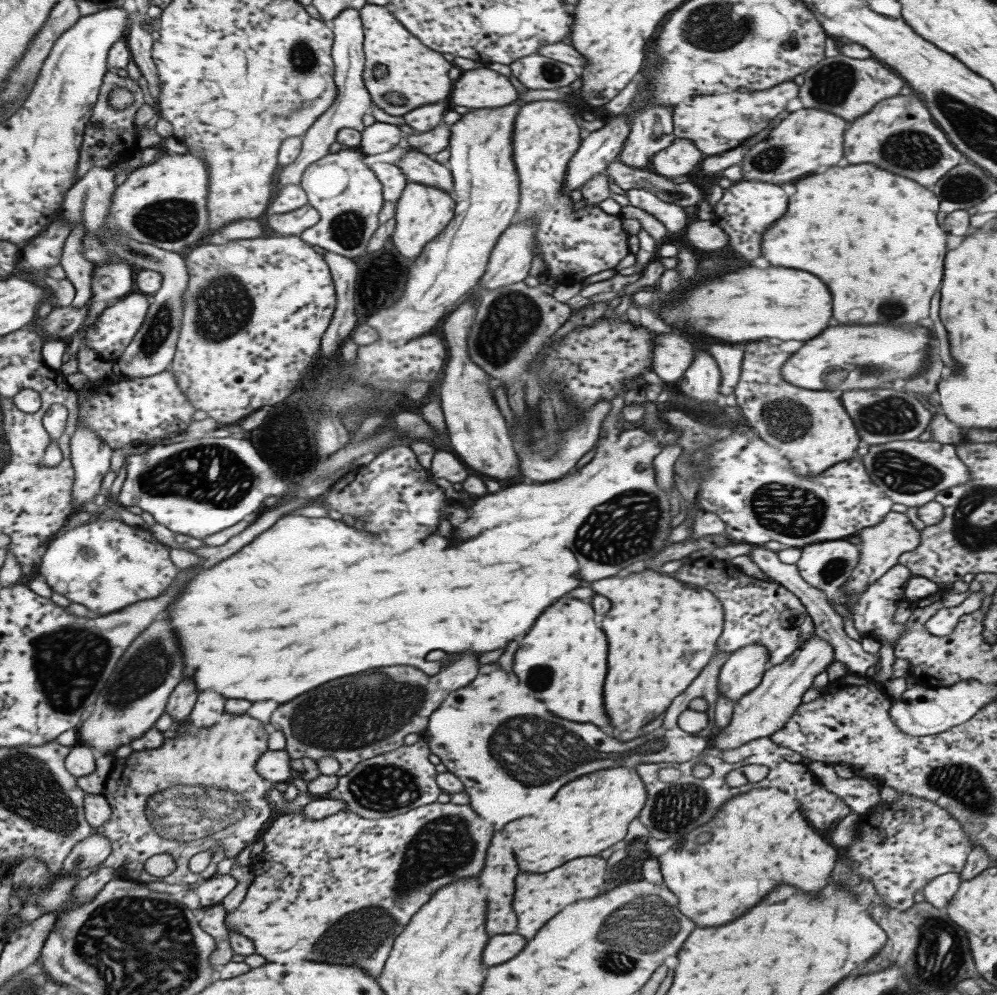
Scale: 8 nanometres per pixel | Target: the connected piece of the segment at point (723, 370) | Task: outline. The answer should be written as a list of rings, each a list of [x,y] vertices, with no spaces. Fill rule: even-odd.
[[[707,342],[707,352],[715,358],[715,362],[719,366],[720,383],[718,394],[720,394],[722,400],[724,396],[733,392],[734,386],[737,384],[740,375],[739,362],[741,362],[743,350],[733,348],[731,344]]]

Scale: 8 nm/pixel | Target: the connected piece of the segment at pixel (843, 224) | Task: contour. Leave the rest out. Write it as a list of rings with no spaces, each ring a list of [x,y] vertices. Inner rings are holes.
[[[859,164],[859,166],[831,166],[823,174],[813,174],[803,180],[797,180],[793,196],[789,196],[789,204],[785,214],[773,222],[773,226],[763,232],[763,244],[761,244],[761,256],[771,266],[785,266],[785,268],[797,268],[815,274],[819,280],[823,280],[833,296],[833,318],[839,324],[873,324],[873,322],[885,322],[885,324],[917,324],[919,318],[925,318],[929,314],[929,300],[937,292],[943,272],[943,254],[945,254],[945,232],[937,226],[937,198],[925,190],[926,187],[911,182],[907,178],[895,176],[887,170],[881,170],[871,164]]]

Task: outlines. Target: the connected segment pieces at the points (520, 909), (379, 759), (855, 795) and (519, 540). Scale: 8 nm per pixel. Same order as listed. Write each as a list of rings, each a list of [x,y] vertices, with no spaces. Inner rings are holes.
[[[597,856],[587,858],[573,858],[571,862],[565,862],[563,866],[549,870],[545,874],[523,874],[519,872],[515,876],[515,894],[511,908],[517,914],[517,934],[521,934],[525,940],[531,940],[533,934],[547,922],[551,916],[555,916],[565,905],[570,905],[583,898],[593,898],[599,894],[599,886],[603,884],[605,874],[605,860]]]
[[[419,738],[412,746],[404,746],[358,762],[347,774],[338,777],[333,790],[325,798],[342,800],[344,808],[361,818],[391,818],[406,814],[412,808],[431,804],[442,790],[436,783],[434,765],[429,763],[427,740]]]
[[[811,761],[809,768],[825,790],[840,798],[852,813],[869,813],[880,802],[878,786],[871,785],[865,778],[853,776],[841,779],[833,772],[832,765],[816,761]]]
[[[643,427],[620,430],[616,436],[611,450],[593,456],[583,468],[569,472],[569,476],[565,476],[565,478],[559,478],[555,482],[543,482],[543,484],[512,483],[511,486],[507,486],[495,494],[478,496],[469,506],[464,506],[460,500],[447,499],[443,494],[443,489],[433,484],[433,481],[428,477],[429,470],[417,464],[415,460],[409,460],[415,456],[405,446],[395,446],[389,450],[383,449],[366,465],[337,479],[323,494],[325,508],[336,510],[341,514],[349,514],[355,519],[361,518],[365,524],[365,528],[363,528],[365,532],[348,526],[341,519],[333,520],[328,516],[307,518],[291,512],[283,515],[267,530],[253,537],[249,544],[245,544],[233,556],[221,560],[219,564],[215,564],[211,568],[201,568],[184,586],[185,590],[180,590],[179,596],[173,602],[173,608],[169,610],[169,616],[173,618],[173,632],[179,638],[183,660],[185,660],[183,676],[191,676],[195,680],[195,686],[199,692],[215,686],[215,690],[223,698],[247,698],[251,702],[275,700],[281,704],[281,702],[289,702],[291,698],[295,698],[327,680],[335,680],[335,678],[355,674],[355,672],[361,672],[367,668],[401,664],[401,666],[417,666],[417,670],[421,670],[423,674],[433,676],[441,670],[441,664],[425,660],[425,654],[431,650],[443,650],[447,654],[459,654],[465,650],[473,652],[473,654],[483,654],[483,652],[491,652],[497,648],[504,649],[507,642],[515,640],[517,636],[525,636],[525,632],[531,628],[535,618],[551,602],[561,598],[565,592],[581,586],[581,570],[579,570],[577,562],[593,562],[593,580],[599,580],[599,578],[609,578],[609,576],[617,574],[621,568],[627,568],[631,562],[641,562],[641,560],[655,556],[665,546],[665,540],[669,536],[669,520],[671,520],[669,502],[667,502],[667,494],[661,488],[657,488],[657,484],[655,484],[655,472],[653,472],[654,468],[651,462],[661,447],[666,444],[668,436],[661,436],[661,439],[658,439]],[[439,510],[445,512],[449,524],[461,524],[463,520],[467,520],[471,528],[483,526],[483,530],[475,536],[469,534],[467,540],[453,538],[449,542],[435,532],[437,522],[439,522]]]

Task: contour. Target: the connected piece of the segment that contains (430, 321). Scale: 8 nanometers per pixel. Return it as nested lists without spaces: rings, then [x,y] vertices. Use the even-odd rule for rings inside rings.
[[[507,104],[495,110],[471,110],[449,125],[446,166],[453,183],[453,217],[410,262],[401,298],[365,320],[365,324],[377,332],[377,340],[403,344],[427,335],[483,276],[493,245],[517,211],[519,179],[512,159],[512,132],[517,108],[519,104]]]

